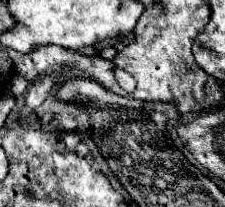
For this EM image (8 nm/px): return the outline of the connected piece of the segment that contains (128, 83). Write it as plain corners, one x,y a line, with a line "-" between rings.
115,66
115,68
113,68
113,74
115,74
117,84
119,84
123,90
127,90
127,92
133,92
133,90
135,90
135,80
133,80
127,72
121,72
121,70

